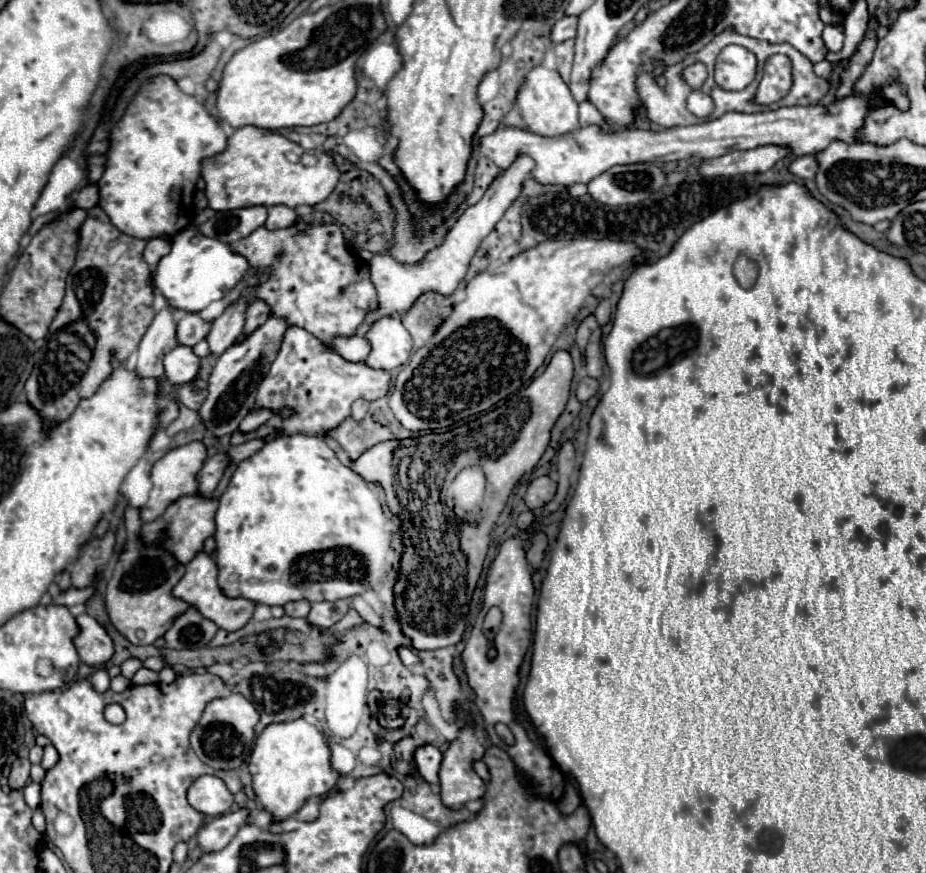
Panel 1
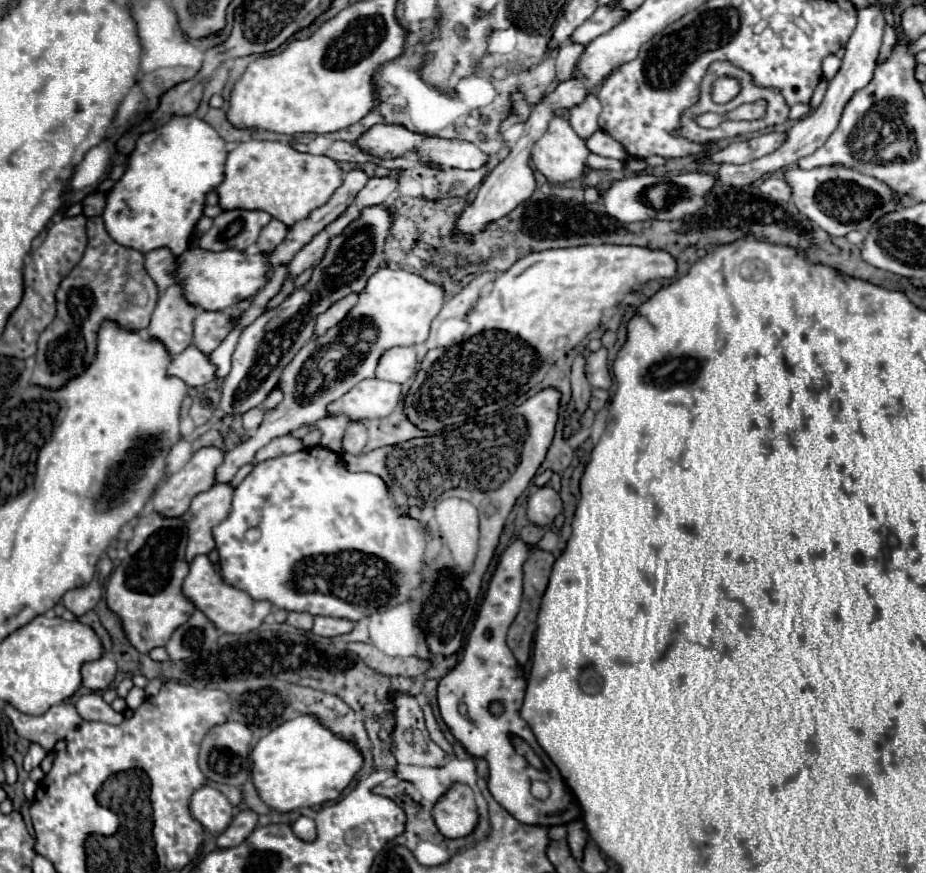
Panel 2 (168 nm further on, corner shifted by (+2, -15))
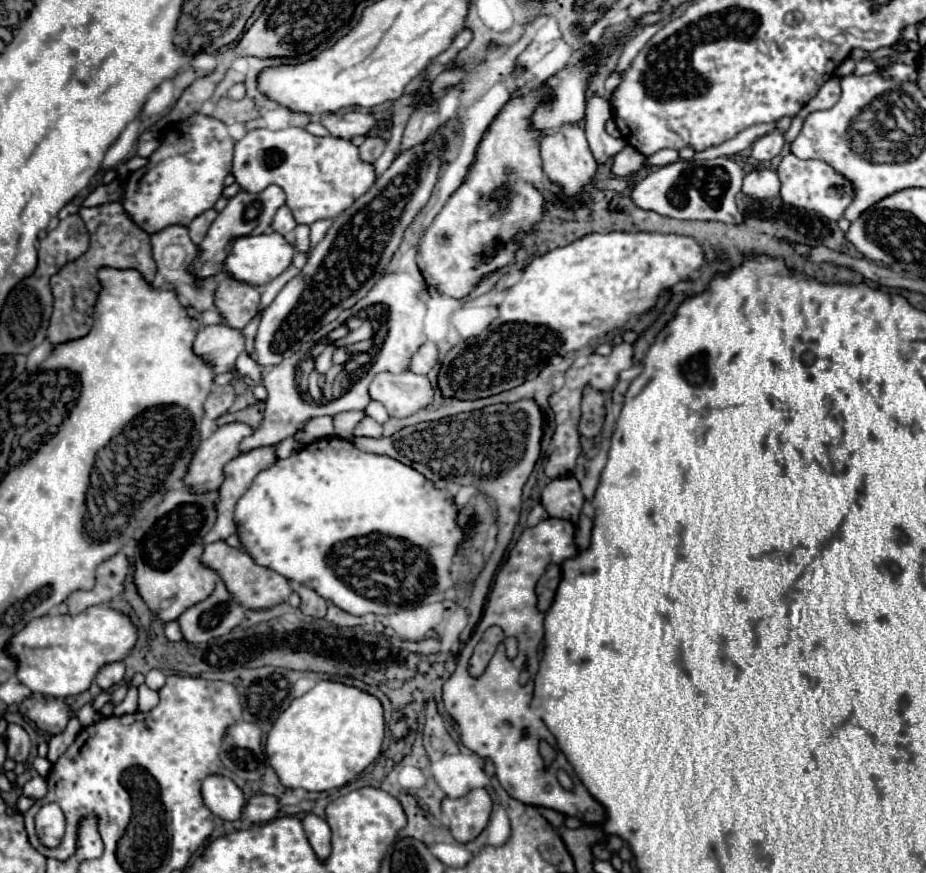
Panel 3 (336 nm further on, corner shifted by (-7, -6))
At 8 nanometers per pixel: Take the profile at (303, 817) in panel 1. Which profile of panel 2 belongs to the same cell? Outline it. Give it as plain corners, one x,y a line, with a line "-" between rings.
298,817
292,825
292,831
302,841
314,841
316,839
316,823
312,817

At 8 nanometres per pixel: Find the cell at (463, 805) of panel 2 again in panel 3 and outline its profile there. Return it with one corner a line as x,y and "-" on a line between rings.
485,788
471,790
467,796
451,800
443,800
443,814
449,822
449,830
453,838
461,844
475,840
489,822
491,814
491,798

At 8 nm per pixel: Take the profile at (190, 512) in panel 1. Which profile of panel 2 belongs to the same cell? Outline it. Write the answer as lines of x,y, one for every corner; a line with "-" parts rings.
216,483
210,491
198,493
192,499
190,509
182,515
182,521
188,529
188,547
186,561
190,563
196,555
206,555
214,549
212,527
218,525
230,513
232,487

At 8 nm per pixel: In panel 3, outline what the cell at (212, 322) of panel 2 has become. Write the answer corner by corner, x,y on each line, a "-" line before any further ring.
225,274
215,294
215,306
225,316
225,324
231,328
245,328
259,314
261,294
259,288
247,286

